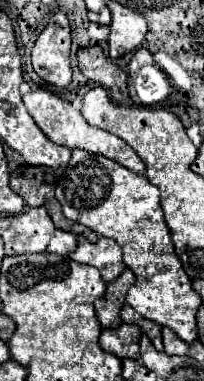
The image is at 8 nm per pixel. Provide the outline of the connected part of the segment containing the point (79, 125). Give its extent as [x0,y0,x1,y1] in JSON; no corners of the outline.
[22,89,146,175]

